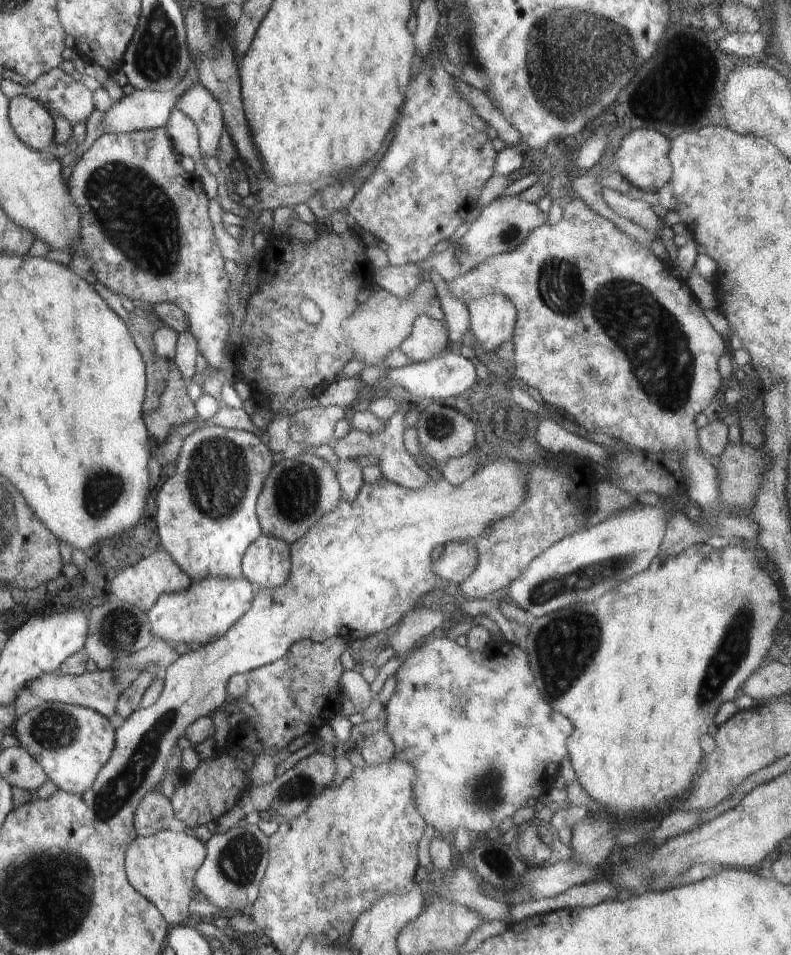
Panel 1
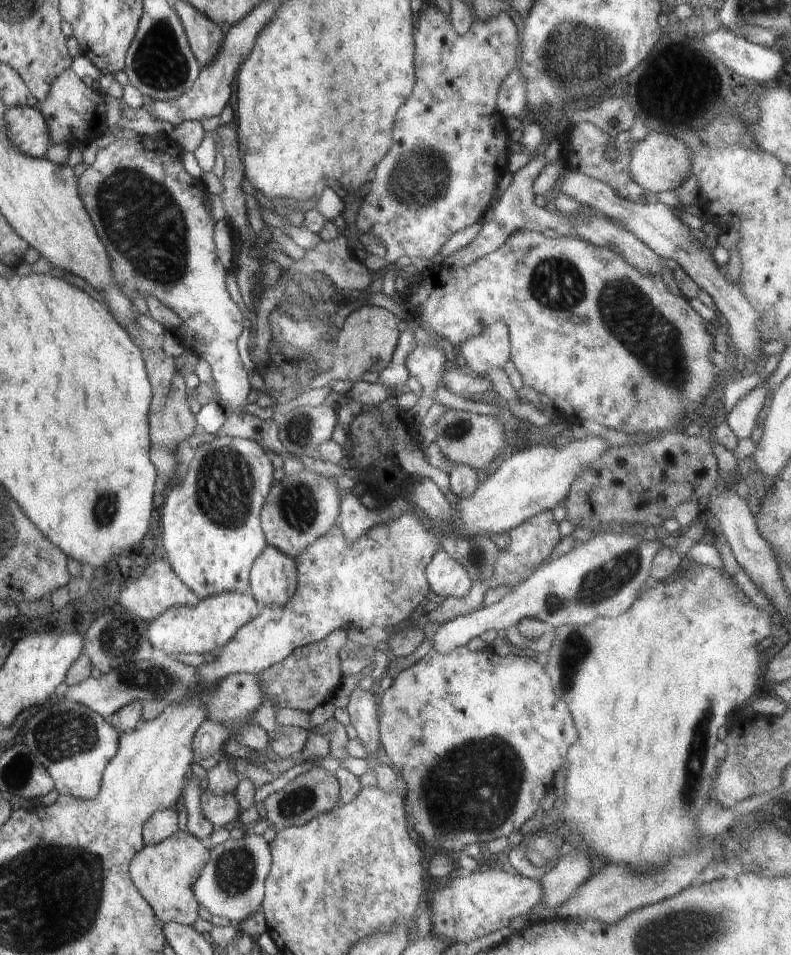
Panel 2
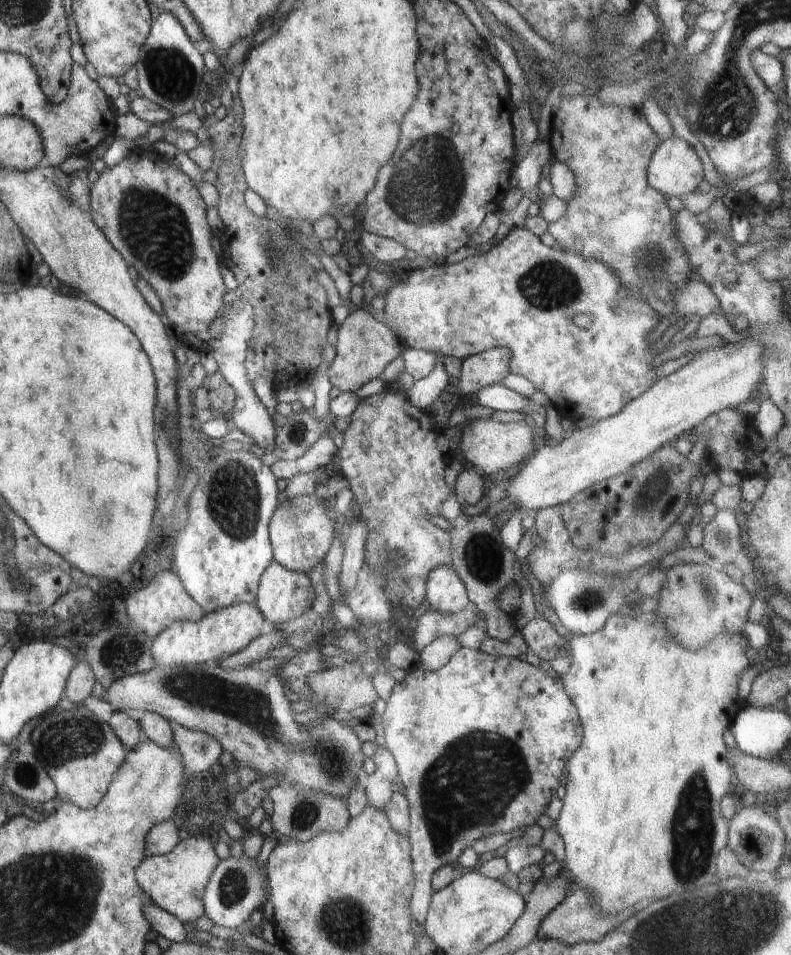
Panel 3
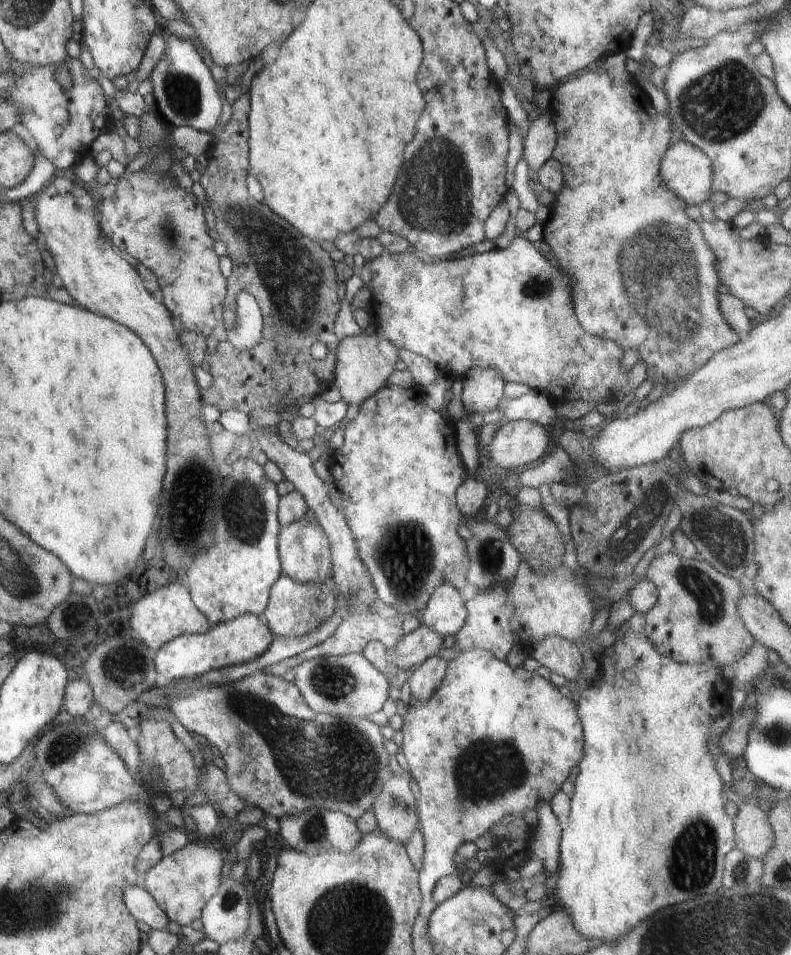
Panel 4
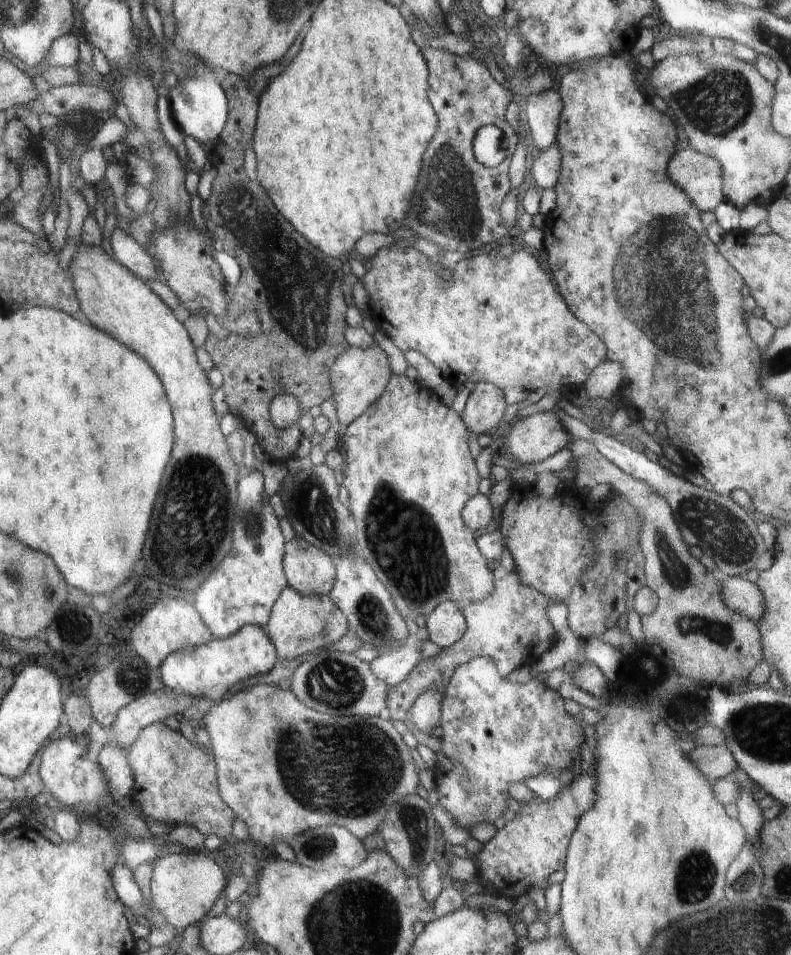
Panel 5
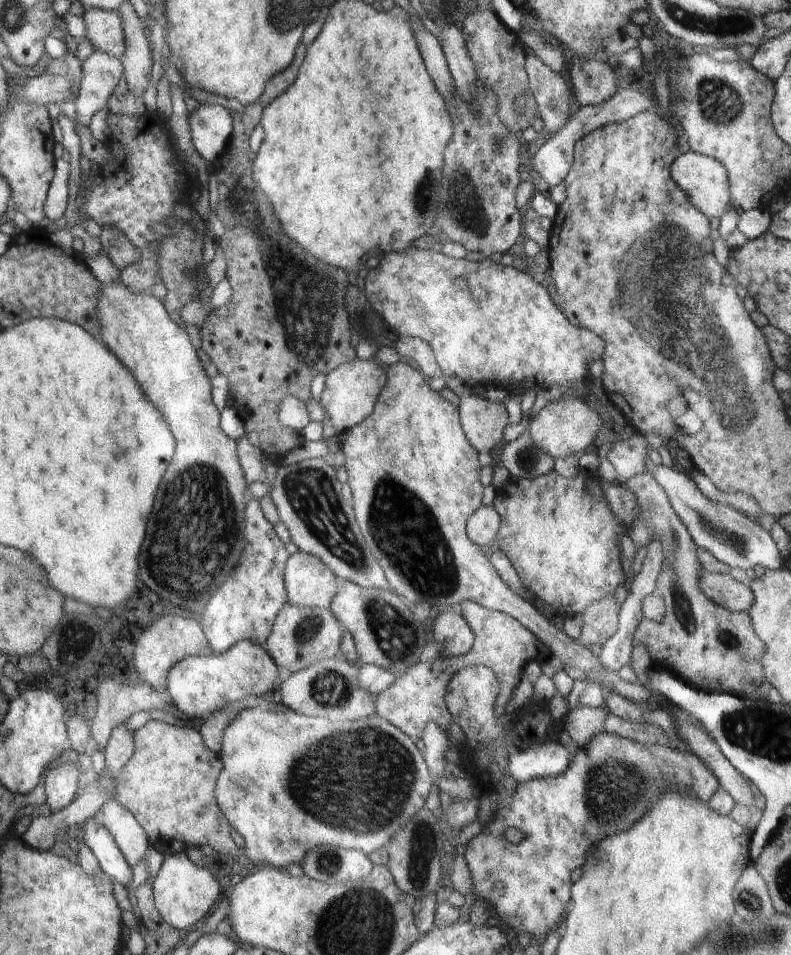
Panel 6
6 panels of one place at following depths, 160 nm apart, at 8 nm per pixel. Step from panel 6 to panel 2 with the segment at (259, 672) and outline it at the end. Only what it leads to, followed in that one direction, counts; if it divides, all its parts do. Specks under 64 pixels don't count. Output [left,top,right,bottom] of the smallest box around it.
[148,592,261,655]

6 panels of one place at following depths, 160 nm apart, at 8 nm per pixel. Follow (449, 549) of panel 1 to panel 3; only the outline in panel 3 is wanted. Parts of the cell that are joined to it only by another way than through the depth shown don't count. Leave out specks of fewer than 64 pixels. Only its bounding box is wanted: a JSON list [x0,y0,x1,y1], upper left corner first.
[425,565,470,615]

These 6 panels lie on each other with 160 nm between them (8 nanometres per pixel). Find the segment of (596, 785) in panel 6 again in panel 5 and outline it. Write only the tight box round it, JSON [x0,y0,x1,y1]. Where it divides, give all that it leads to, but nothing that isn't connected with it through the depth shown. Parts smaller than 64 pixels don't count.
[475,746,736,899]

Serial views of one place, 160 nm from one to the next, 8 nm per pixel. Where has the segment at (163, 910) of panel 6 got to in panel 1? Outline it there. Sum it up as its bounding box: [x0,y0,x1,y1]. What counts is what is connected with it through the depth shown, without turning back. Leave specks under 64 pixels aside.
[128,830,206,927]

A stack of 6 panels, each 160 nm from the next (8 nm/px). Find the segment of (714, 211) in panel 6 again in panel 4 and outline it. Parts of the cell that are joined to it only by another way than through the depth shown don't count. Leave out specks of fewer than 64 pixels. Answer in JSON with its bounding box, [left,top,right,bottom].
[661,140,713,205]

